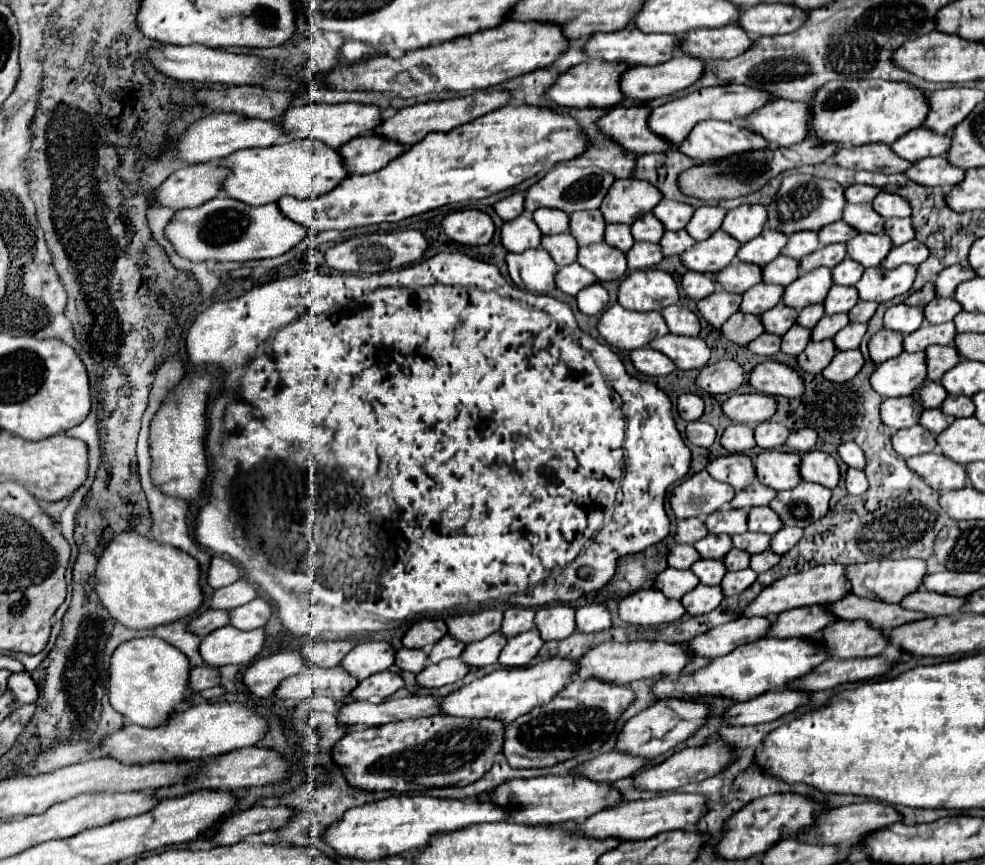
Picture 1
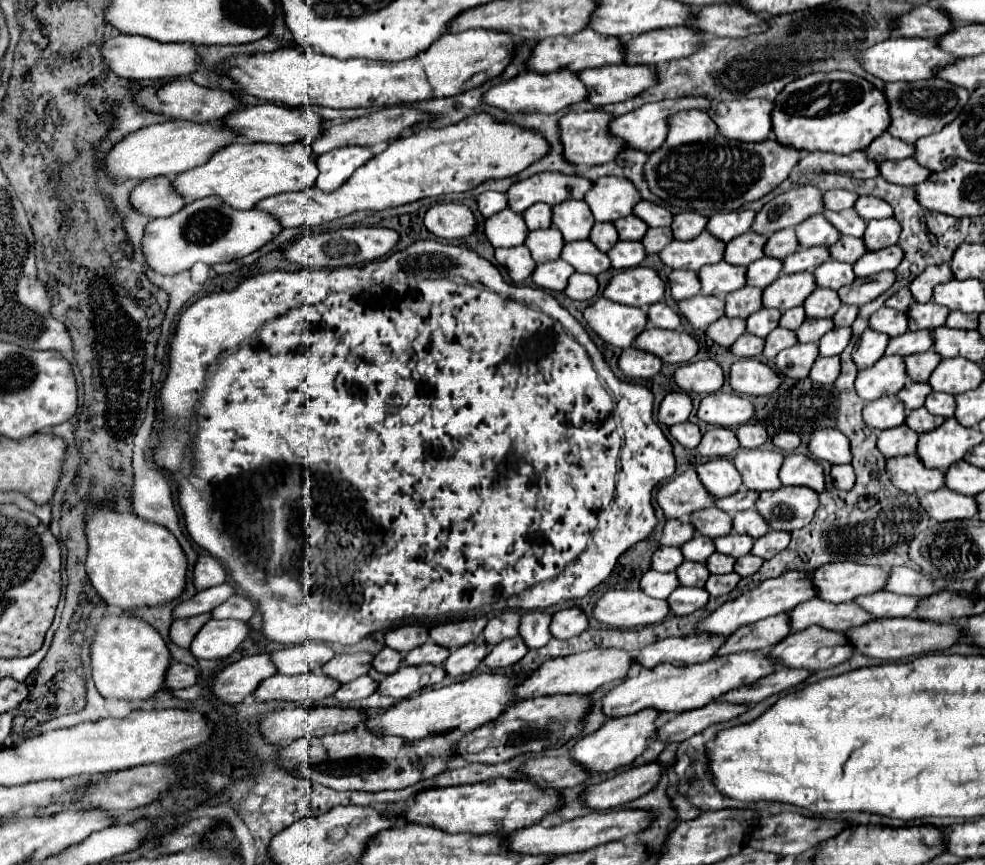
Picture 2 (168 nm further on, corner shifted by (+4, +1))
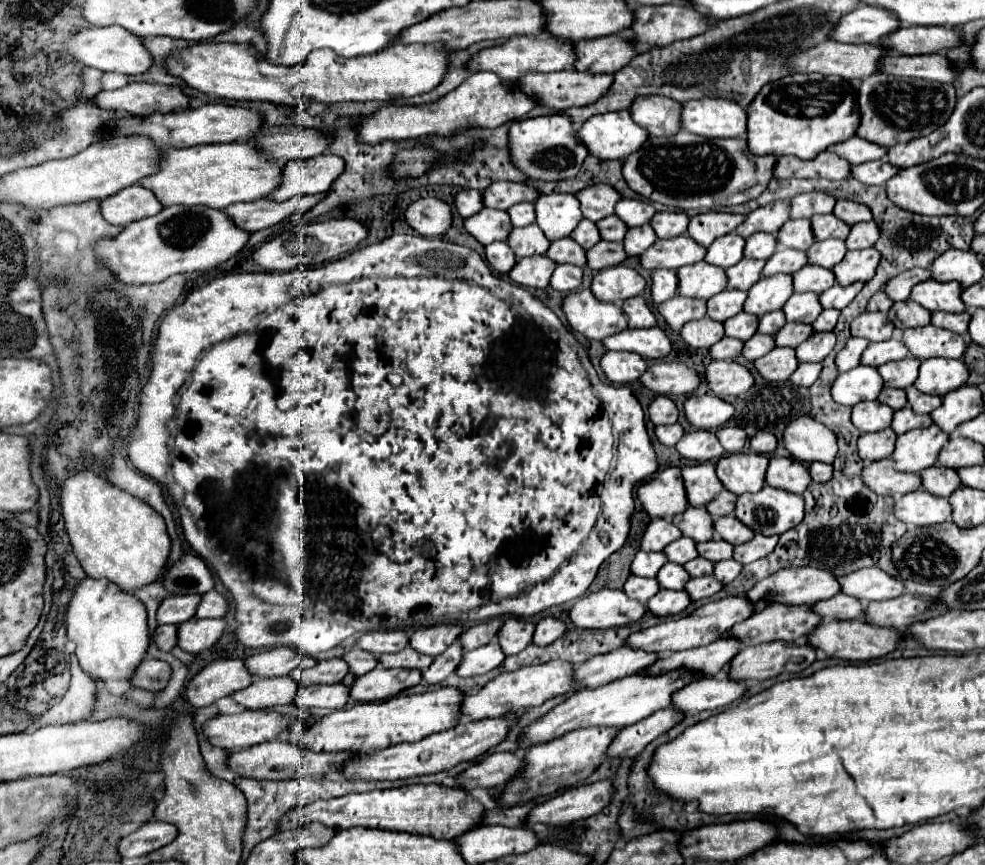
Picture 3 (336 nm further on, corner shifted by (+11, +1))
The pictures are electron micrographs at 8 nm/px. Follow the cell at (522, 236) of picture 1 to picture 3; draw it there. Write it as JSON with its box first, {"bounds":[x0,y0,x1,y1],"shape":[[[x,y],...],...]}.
{"bounds":[464,207,512,245],"shape":[[[484,207],[480,213],[464,219],[464,229],[482,245],[488,245],[494,241],[506,241],[512,225],[506,211]]]}

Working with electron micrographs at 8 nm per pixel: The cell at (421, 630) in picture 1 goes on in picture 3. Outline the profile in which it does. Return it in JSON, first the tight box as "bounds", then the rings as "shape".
{"bounds":[356,631,408,655],"shape":[[[376,631],[376,633],[364,633],[356,647],[364,649],[372,655],[382,653],[398,653],[408,645],[408,635],[404,631]]]}

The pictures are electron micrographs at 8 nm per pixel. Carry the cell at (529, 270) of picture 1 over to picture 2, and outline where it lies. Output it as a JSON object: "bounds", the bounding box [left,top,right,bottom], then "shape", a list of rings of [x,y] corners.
{"bounds":[495,245,537,283],"shape":[[[519,245],[511,249],[497,249],[495,259],[499,261],[499,265],[507,269],[513,283],[525,283],[537,267],[527,245]]]}

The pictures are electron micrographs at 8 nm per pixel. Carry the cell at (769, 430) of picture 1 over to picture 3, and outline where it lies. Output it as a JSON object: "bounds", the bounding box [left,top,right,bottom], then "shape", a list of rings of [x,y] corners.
{"bounds":[716,427,746,453],"shape":[[[722,427],[716,431],[716,437],[726,453],[738,453],[746,443],[746,433],[738,427]]]}

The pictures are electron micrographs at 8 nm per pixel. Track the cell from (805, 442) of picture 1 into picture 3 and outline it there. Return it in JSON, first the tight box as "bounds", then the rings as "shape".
{"bounds":[750,433,776,453],"shape":[[[756,433],[750,439],[750,447],[754,453],[772,453],[776,449],[776,437],[772,433]]]}

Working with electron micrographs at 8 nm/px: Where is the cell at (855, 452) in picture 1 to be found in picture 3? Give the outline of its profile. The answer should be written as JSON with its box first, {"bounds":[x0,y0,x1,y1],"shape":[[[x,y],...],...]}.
{"bounds":[782,415,838,463],"shape":[[[808,415],[790,421],[782,433],[782,441],[794,459],[806,463],[832,463],[838,453],[834,431]]]}

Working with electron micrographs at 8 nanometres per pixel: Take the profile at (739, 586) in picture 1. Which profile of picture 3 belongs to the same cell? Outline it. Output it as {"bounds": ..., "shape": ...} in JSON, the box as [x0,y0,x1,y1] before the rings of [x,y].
{"bounds":[684,575,722,601],"shape":[[[714,575],[710,577],[698,577],[698,579],[690,579],[684,587],[684,591],[690,595],[692,601],[700,601],[706,597],[712,597],[714,593],[718,593],[722,589],[722,583],[716,581]]]}

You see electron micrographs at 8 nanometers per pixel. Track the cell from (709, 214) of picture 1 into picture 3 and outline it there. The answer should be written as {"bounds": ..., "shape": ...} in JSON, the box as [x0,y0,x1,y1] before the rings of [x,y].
{"bounds":[650,211,690,239],"shape":[[[662,211],[656,213],[650,221],[654,233],[660,239],[670,239],[670,237],[678,237],[686,233],[686,225],[690,223],[686,213],[674,213],[674,211]]]}

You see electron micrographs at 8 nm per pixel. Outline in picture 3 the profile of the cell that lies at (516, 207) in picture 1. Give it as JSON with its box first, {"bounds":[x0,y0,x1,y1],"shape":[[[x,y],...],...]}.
{"bounds":[454,189,484,217],"shape":[[[462,189],[456,199],[454,199],[456,211],[462,217],[472,217],[474,213],[478,213],[484,205],[482,205],[482,193],[476,189]]]}

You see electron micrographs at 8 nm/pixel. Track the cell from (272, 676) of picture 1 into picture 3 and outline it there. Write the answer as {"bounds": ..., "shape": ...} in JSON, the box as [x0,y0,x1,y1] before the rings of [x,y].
{"bounds":[186,659,252,707],"shape":[[[218,659],[198,671],[186,685],[186,699],[192,707],[212,705],[216,699],[244,689],[252,683],[252,675],[240,659]]]}

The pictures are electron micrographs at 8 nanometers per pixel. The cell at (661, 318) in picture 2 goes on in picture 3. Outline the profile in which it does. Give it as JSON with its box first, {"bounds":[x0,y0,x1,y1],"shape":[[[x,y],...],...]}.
{"bounds":[622,295,656,327],"shape":[[[640,295],[626,299],[622,305],[622,311],[628,317],[628,327],[654,327],[656,325],[654,313],[648,309],[646,301]]]}

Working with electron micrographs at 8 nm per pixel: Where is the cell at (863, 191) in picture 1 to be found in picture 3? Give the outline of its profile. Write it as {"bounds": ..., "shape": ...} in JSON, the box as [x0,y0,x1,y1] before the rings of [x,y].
{"bounds":[790,193,836,219],"shape":[[[802,193],[790,199],[790,219],[810,219],[812,215],[822,215],[822,213],[832,213],[836,205],[836,199],[830,197],[828,193]]]}

